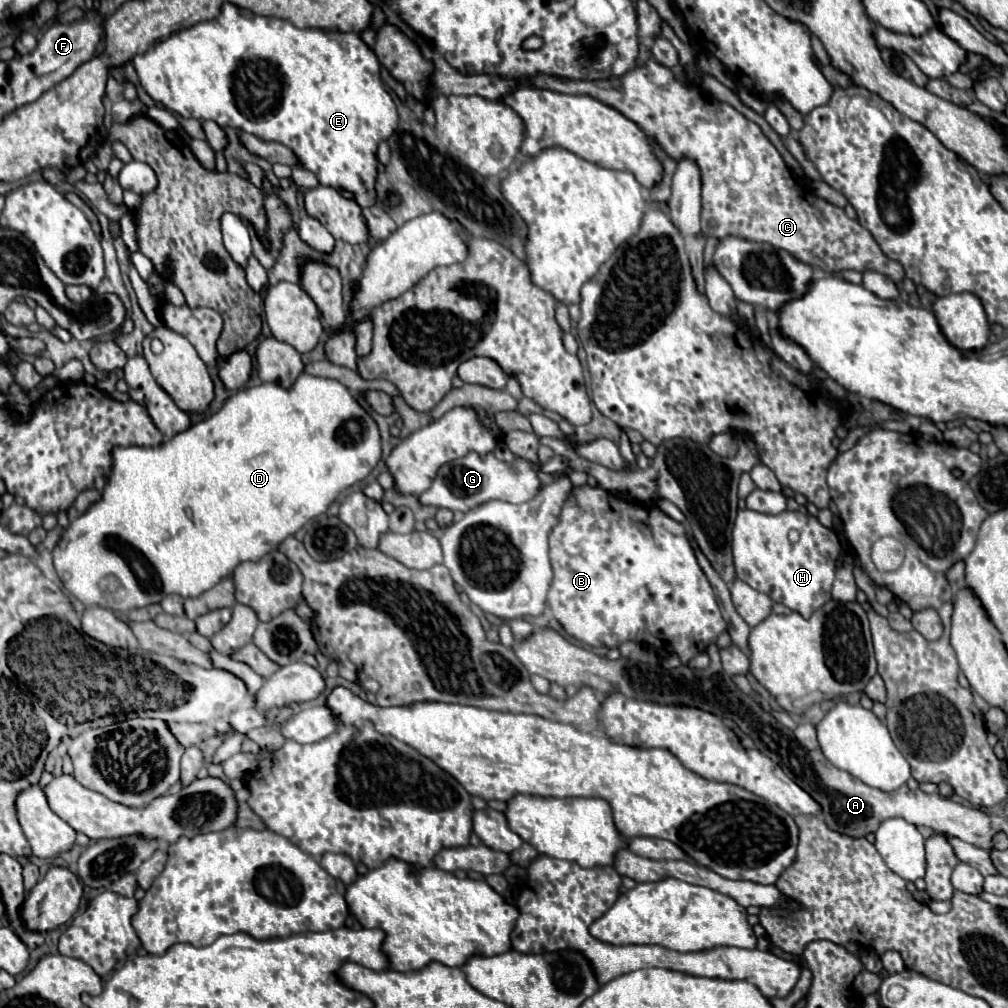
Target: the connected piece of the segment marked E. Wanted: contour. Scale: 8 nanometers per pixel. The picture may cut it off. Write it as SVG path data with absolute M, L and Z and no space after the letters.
M224 3L214 20L204 20L192 28L174 32L166 40L156 42L142 56L134 56L132 64L144 92L166 110L184 118L214 120L220 126L232 126L260 136L262 140L280 142L294 150L300 164L314 172L320 184L354 192L360 206L372 206L376 202L376 148L380 140L386 140L396 130L398 112L382 84L376 54L358 34L296 28L288 20L258 16L246 8Z

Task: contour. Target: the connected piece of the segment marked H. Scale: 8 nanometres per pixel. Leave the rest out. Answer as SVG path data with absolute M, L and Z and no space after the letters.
M740 510L732 532L732 554L740 580L804 618L812 616L832 598L830 590L840 548L834 532L824 528L814 516L788 510L776 516Z

